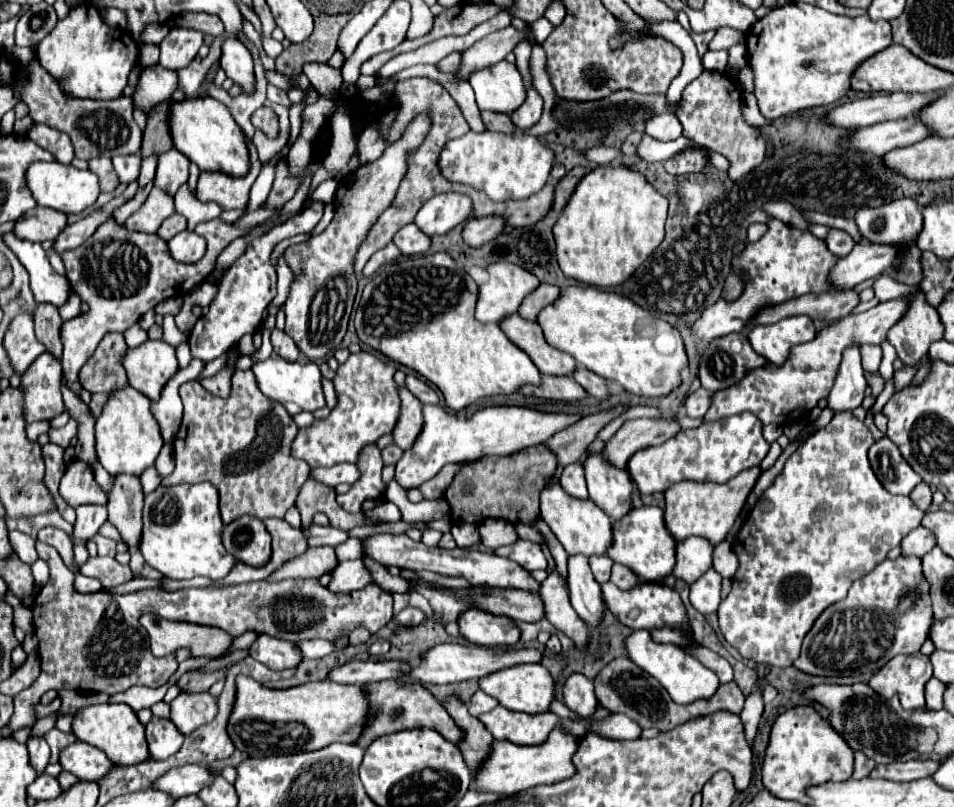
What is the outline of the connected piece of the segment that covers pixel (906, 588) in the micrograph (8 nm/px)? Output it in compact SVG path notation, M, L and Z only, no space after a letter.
M900 555L898 559L884 559L872 573L864 579L858 579L848 597L832 603L824 613L816 619L814 627L806 633L802 643L802 653L794 661L794 667L810 673L810 675L854 675L866 671L878 671L884 663L888 663L898 653L918 653L922 643L928 639L932 625L932 603L930 603L930 587L922 573L922 559L914 555Z

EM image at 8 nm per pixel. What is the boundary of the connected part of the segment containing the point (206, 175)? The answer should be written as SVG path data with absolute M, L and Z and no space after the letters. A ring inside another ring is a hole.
M256 153L250 155L250 169L244 177L232 177L216 171L202 171L196 185L196 195L200 201L216 201L224 209L242 209L248 203L248 193L252 183L260 173L260 159Z

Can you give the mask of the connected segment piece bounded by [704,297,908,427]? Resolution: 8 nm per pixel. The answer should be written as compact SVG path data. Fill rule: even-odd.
M898 297L884 303L878 303L874 309L868 309L860 315L848 315L834 325L822 329L812 343L804 343L804 347L796 347L792 351L792 359L784 363L784 367L772 367L772 363L750 371L740 383L734 387L722 389L714 393L712 407L706 413L706 421L716 421L722 417L730 417L736 413L750 411L754 413L764 425L788 425L802 417L804 413L812 411L822 397L826 397L834 385L838 375L842 351L852 343L872 343L880 345L886 339L886 333L892 325L896 325L904 313L908 311L908 299Z

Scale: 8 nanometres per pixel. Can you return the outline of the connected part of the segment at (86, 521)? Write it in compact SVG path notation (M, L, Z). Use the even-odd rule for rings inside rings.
M84 505L76 509L76 523L74 523L74 531L72 531L72 551L74 551L74 565L76 571L88 561L88 549L86 543L98 533L100 525L106 521L106 509L104 507L92 507L92 505Z

